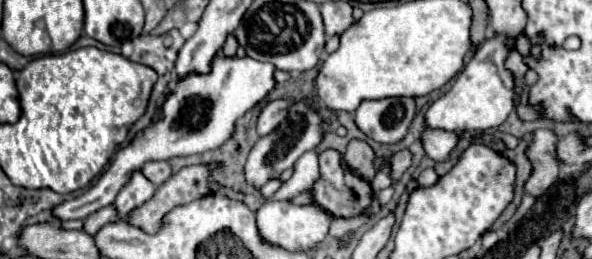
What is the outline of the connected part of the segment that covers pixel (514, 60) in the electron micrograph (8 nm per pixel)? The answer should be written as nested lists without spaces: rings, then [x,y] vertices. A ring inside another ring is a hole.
[[[510,51],[508,59],[506,59],[506,67],[514,73],[516,79],[522,79],[522,75],[528,71],[528,65],[524,65],[524,59],[520,57],[518,51]]]

